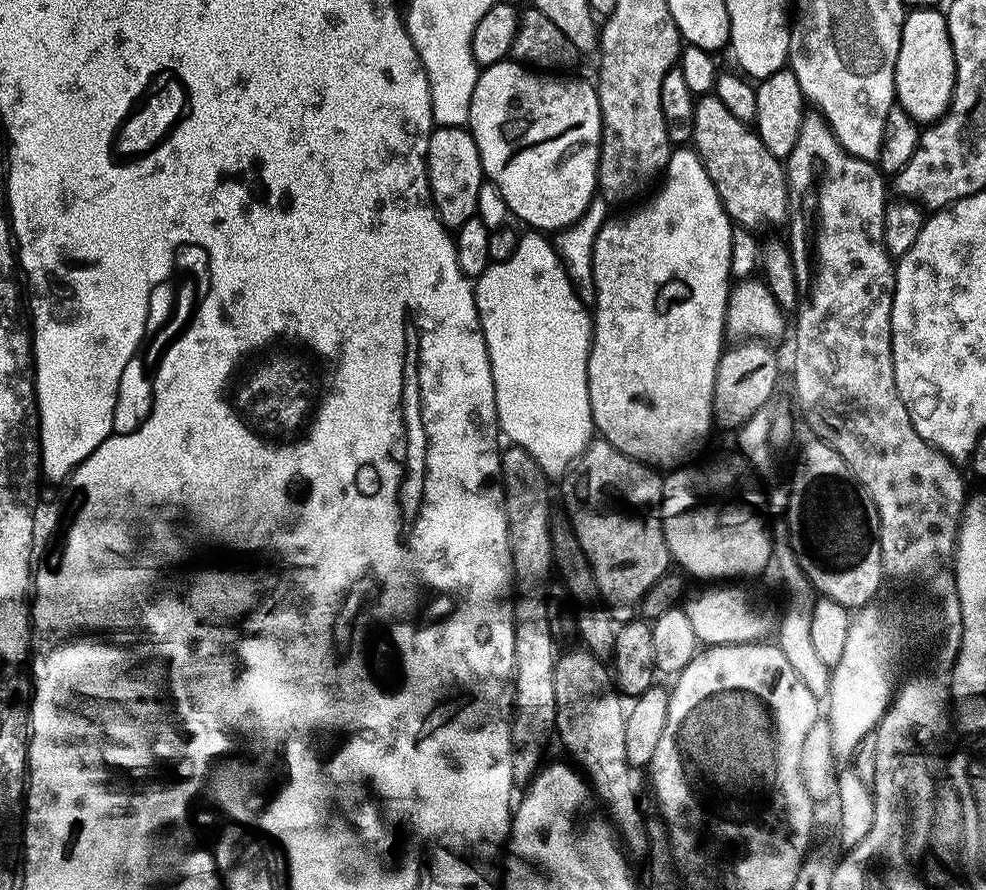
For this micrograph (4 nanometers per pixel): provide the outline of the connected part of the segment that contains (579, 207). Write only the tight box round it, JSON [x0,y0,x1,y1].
[467,62,604,234]

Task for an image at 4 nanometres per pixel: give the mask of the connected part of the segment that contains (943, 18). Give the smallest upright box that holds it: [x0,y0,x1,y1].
[896,8,956,126]

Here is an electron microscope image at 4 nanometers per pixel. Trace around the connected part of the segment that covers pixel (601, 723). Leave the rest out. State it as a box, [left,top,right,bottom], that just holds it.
[554,650,651,855]

